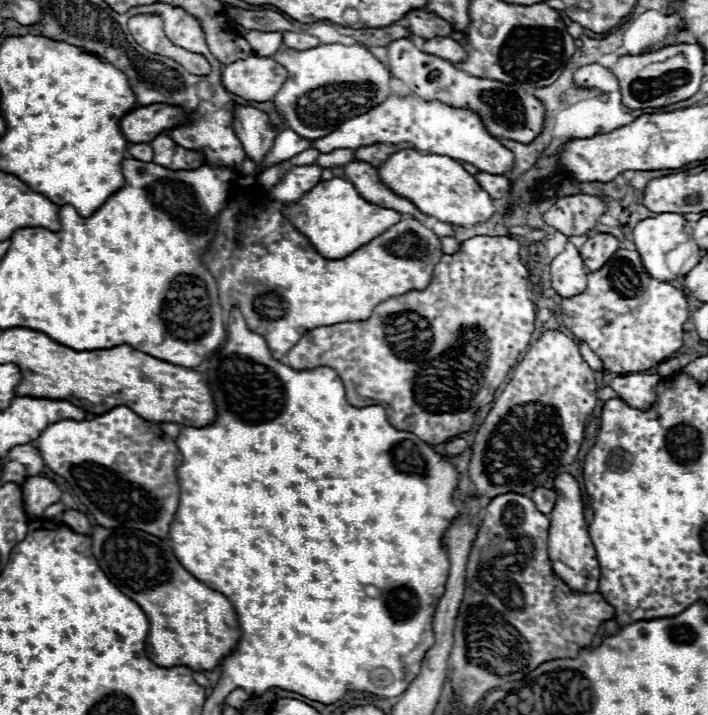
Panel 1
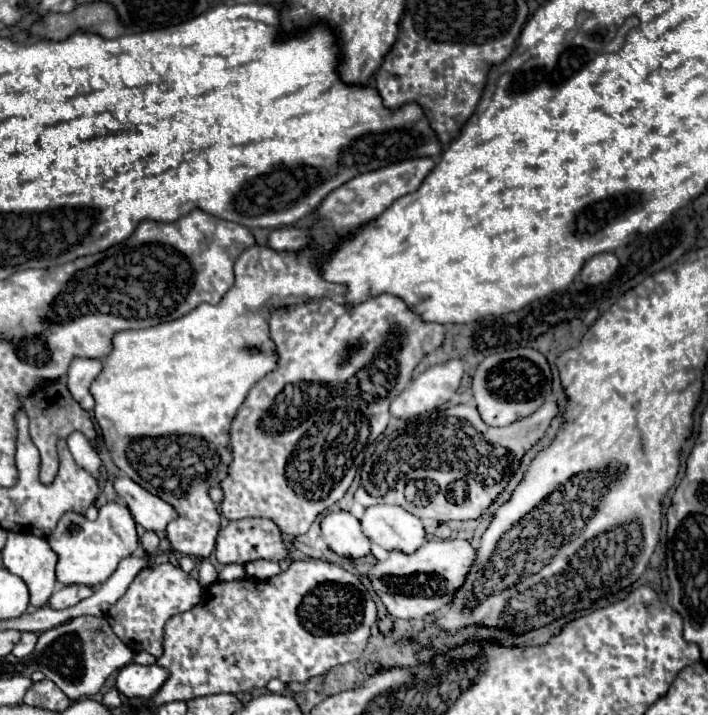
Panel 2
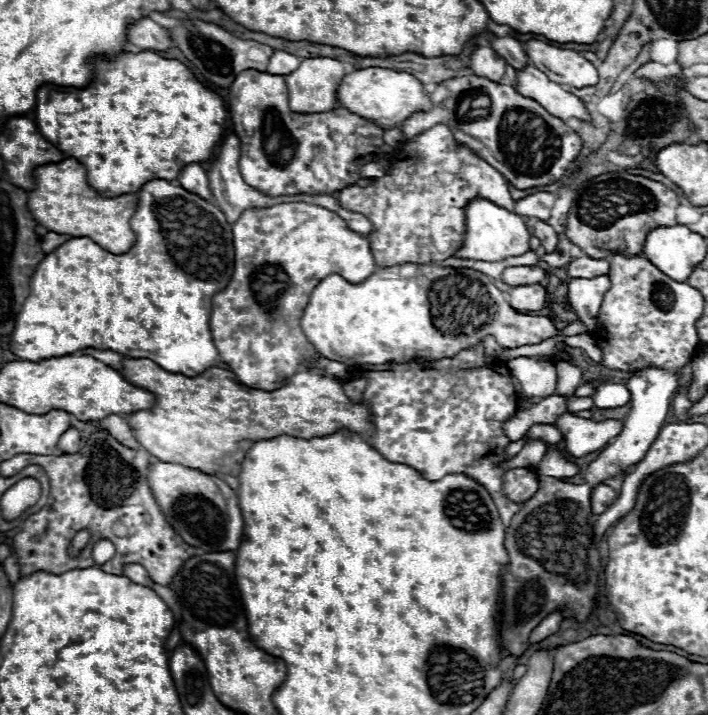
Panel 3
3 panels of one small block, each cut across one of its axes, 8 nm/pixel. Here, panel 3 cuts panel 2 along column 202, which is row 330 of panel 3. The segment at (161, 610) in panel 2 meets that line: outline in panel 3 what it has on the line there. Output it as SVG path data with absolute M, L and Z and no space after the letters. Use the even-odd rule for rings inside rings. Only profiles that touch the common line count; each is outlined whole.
M600 274L594 278L572 278L568 282L570 306L576 312L578 320L584 322L588 334L592 334L596 326L596 316L608 288L610 288L608 274Z

